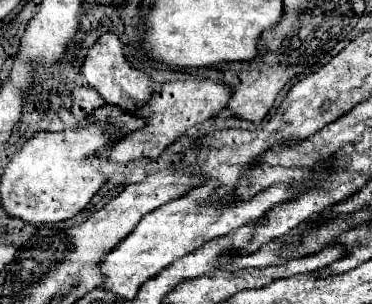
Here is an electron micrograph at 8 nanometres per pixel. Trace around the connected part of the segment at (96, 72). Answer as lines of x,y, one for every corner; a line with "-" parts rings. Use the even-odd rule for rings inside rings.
115,33
101,35
97,39
97,43
89,49
87,59
85,59
83,67
81,67
81,73
85,75
89,87
93,87
93,89
97,89
101,93
105,103
123,107
127,111
139,111
153,95
151,75
145,69
135,69
127,61
123,47
125,47
125,43

